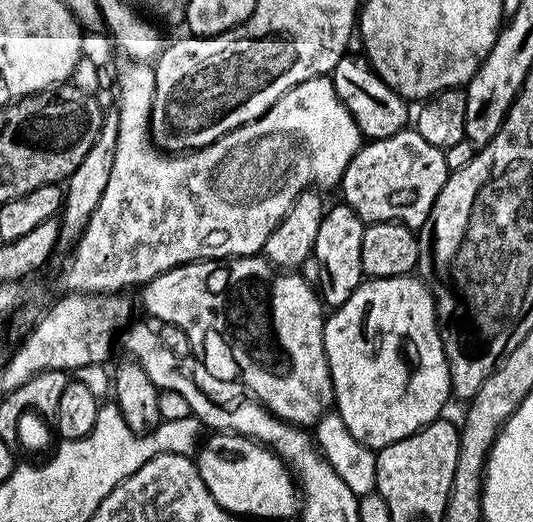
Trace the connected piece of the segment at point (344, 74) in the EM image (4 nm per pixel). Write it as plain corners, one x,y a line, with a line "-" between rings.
346,54
341,58
338,62
338,66
334,66
334,70
330,74
330,79
334,90
338,94
338,98
342,102
342,106
346,106
346,110
350,110
350,114
358,126
361,137
367,138
368,140
381,140
382,138
390,138
394,134
405,131
410,124
409,101
398,95
396,91
374,71
371,64
368,63
363,55
352,55
353,54

